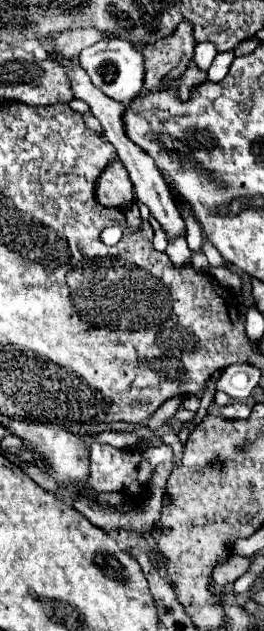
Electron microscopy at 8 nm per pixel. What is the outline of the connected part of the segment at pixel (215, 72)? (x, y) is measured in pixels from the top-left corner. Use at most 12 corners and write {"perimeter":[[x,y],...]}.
{"perimeter":[[219,52],[207,70],[211,82],[227,76],[233,52]]}

